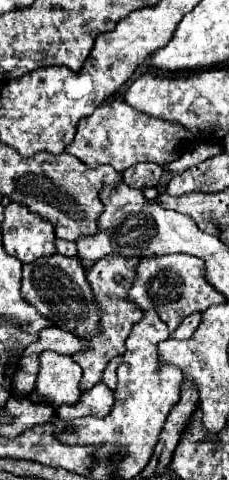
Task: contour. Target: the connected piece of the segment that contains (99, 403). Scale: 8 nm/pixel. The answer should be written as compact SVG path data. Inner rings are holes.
M98 382L90 392L84 392L78 400L78 404L70 404L70 406L62 406L60 410L56 410L56 416L60 420L74 420L74 418L84 418L84 416L108 416L110 408L114 404L114 396L112 390L106 388L106 384Z

